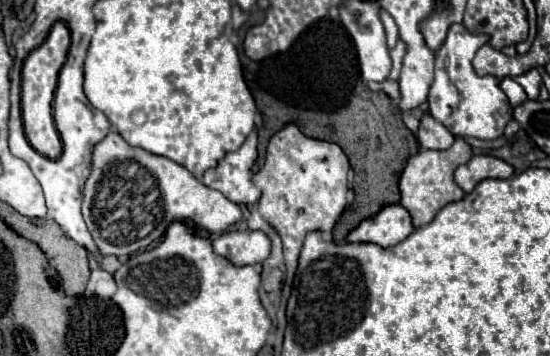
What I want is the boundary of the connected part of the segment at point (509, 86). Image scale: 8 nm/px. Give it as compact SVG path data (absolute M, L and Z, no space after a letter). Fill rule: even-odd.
M505 77L503 81L501 81L501 87L503 87L503 91L505 91L505 95L507 95L507 99L509 99L509 103L515 107L515 105L521 105L523 101L527 101L529 97L527 97L527 93L525 93L525 89L519 85L519 83L515 83L511 77Z

